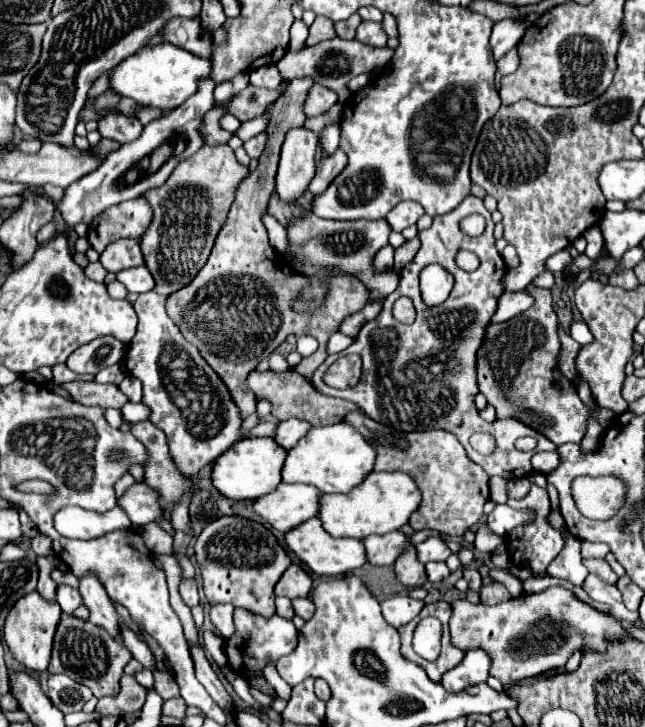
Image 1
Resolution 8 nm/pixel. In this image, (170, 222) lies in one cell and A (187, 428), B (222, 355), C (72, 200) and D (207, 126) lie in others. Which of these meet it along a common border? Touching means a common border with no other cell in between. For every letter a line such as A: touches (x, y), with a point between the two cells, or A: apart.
A: touches (158, 293)
B: touches (214, 240)
C: touches (173, 170)
D: touches (215, 145)

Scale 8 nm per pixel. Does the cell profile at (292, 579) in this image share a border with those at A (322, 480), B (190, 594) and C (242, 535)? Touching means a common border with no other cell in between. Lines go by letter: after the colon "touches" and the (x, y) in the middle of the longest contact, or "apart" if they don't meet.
A: apart
B: apart
C: touches (279, 578)

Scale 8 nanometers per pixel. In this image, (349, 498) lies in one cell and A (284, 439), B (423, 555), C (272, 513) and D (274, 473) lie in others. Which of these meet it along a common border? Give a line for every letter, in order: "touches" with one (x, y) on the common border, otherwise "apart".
A: apart
B: apart
C: touches (318, 504)
D: apart

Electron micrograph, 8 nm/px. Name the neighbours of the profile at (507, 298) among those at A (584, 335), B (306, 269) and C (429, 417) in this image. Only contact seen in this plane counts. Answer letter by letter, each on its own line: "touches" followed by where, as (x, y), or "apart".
A: apart
B: apart
C: touches (496, 306)

